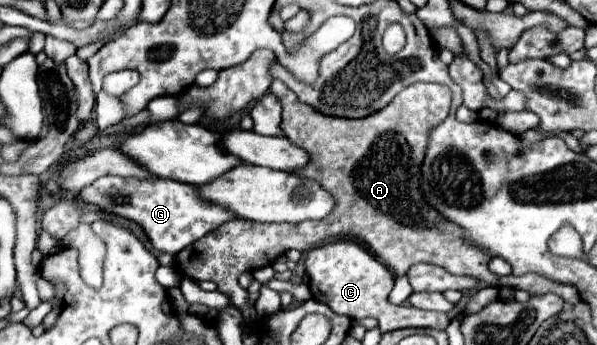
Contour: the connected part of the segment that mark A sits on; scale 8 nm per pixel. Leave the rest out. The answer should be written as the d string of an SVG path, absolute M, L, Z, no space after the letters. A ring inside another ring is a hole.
M279 79L273 81L271 91L283 105L281 129L285 137L291 143L297 143L303 151L309 151L307 167L291 173L303 175L303 179L317 179L317 183L337 199L337 207L323 221L255 223L233 219L179 251L173 263L175 273L181 277L217 283L219 291L231 295L233 305L241 309L248 325L253 326L259 316L254 305L247 303L247 291L241 289L237 277L245 271L255 271L255 267L265 267L269 261L277 261L289 249L309 251L333 237L353 237L365 243L369 251L395 273L395 277L405 275L415 263L433 263L453 275L469 275L495 287L509 283L511 287L529 293L557 293L573 305L581 299L577 291L569 291L565 285L553 283L541 275L493 275L487 269L491 257L475 247L467 247L461 239L461 231L437 215L435 209L425 205L419 193L419 165L425 155L429 131L447 117L451 103L449 89L437 83L415 83L403 89L389 107L365 119L319 115L301 103Z

